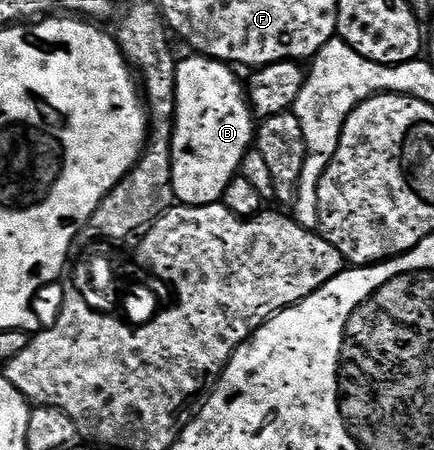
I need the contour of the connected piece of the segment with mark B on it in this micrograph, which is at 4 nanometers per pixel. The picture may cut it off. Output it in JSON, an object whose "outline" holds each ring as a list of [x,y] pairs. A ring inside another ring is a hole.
{"outline":[[[199,53],[189,54],[189,59],[181,58],[176,64],[176,121],[172,125],[172,180],[174,181],[174,193],[176,194],[176,203],[185,207],[205,207],[211,203],[218,203],[223,200],[226,193],[226,185],[230,185],[232,179],[240,175],[240,162],[246,157],[248,151],[253,150],[254,136],[258,126],[254,118],[254,112],[246,98],[246,87],[235,75],[233,68],[229,64],[218,60],[210,59],[207,55]]]}

